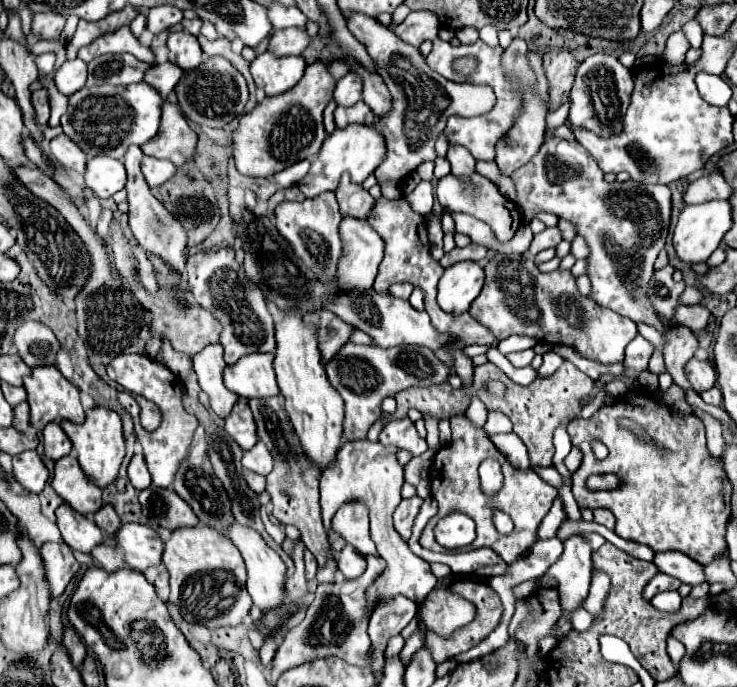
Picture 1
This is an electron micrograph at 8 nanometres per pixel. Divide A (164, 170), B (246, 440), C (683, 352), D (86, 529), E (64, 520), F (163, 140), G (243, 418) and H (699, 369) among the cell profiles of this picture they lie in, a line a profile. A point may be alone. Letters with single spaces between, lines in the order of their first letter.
A
B G
C
D E
F
H

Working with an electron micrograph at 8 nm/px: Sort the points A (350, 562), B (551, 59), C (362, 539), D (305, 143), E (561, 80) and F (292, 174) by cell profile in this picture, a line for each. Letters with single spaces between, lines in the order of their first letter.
A
B E
C
D
F

